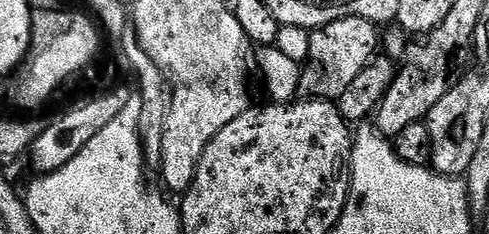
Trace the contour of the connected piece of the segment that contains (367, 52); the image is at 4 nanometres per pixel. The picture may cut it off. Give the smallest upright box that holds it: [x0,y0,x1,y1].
[300,18,380,100]

